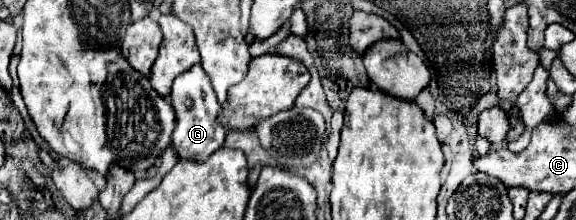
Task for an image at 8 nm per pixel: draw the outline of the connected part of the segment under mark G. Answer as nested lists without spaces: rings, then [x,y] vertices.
[[[195,64],[183,76],[175,78],[173,90],[169,94],[169,102],[177,116],[177,126],[173,130],[173,146],[181,158],[207,160],[215,150],[219,150],[223,146],[227,130],[219,122],[221,106],[217,104],[215,92],[211,88],[211,78],[203,72],[201,64]]]

